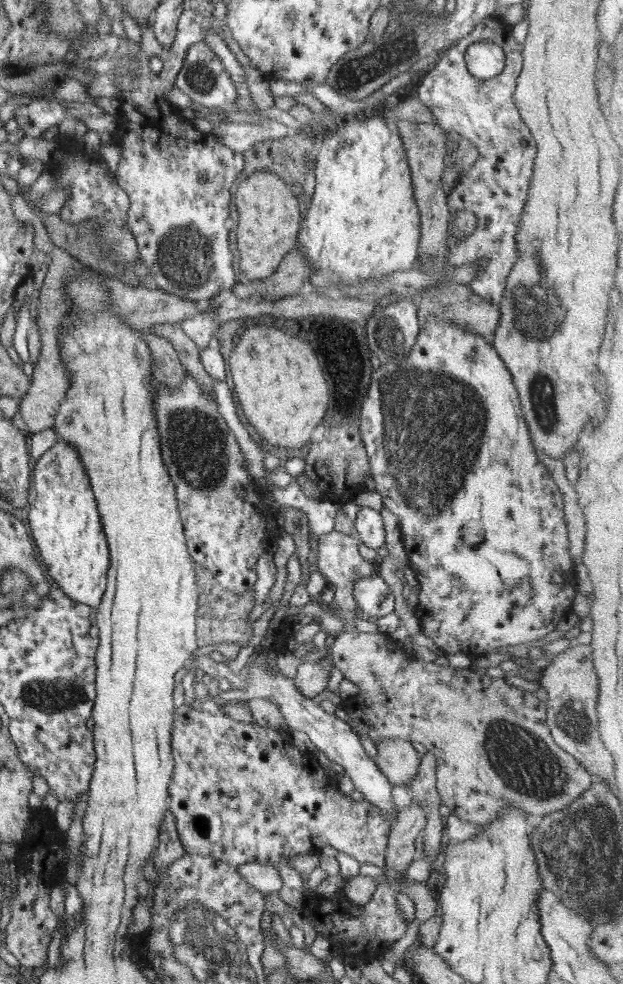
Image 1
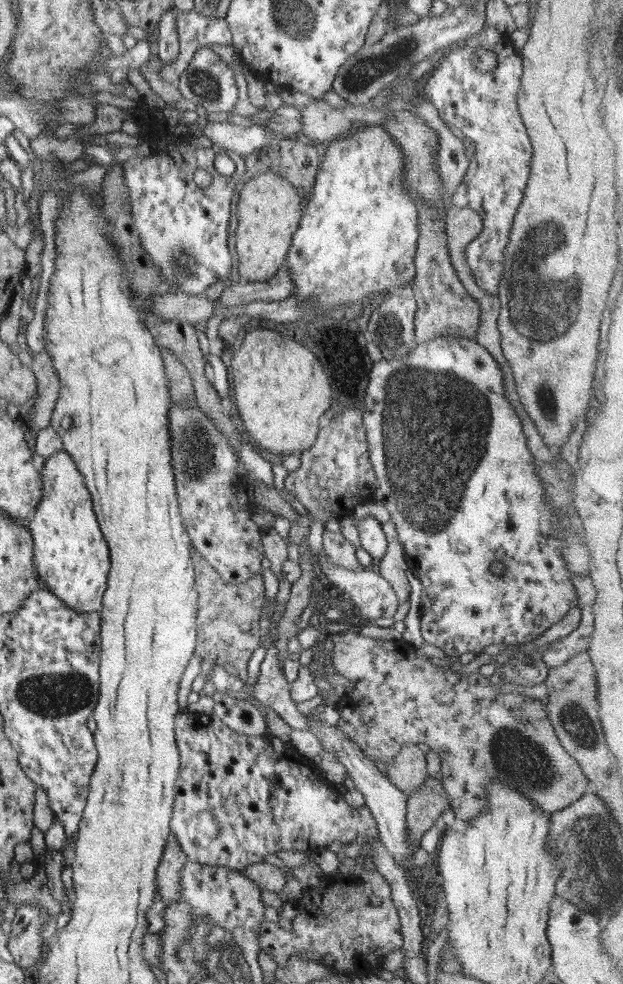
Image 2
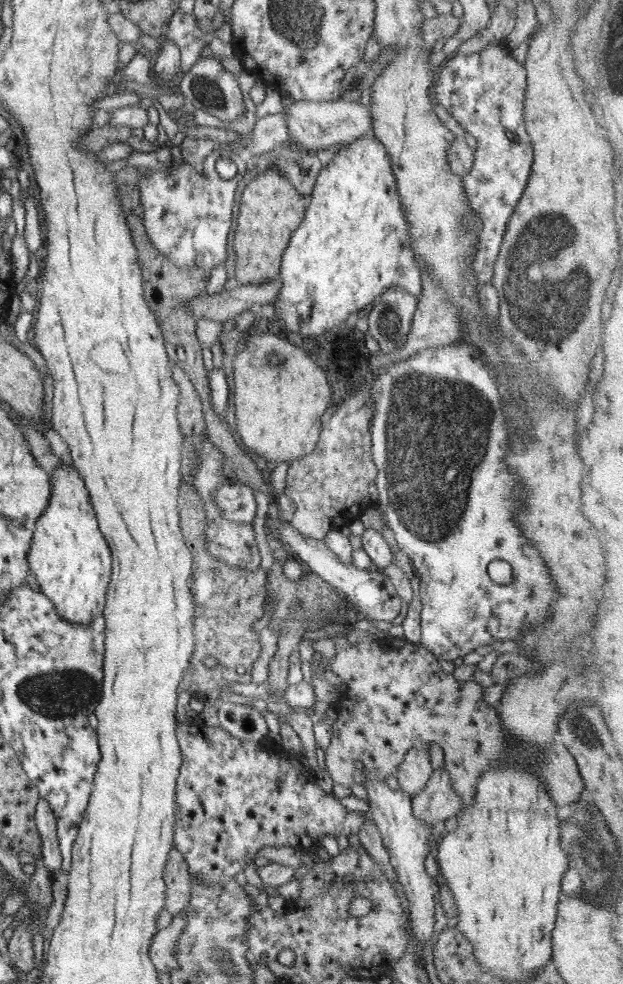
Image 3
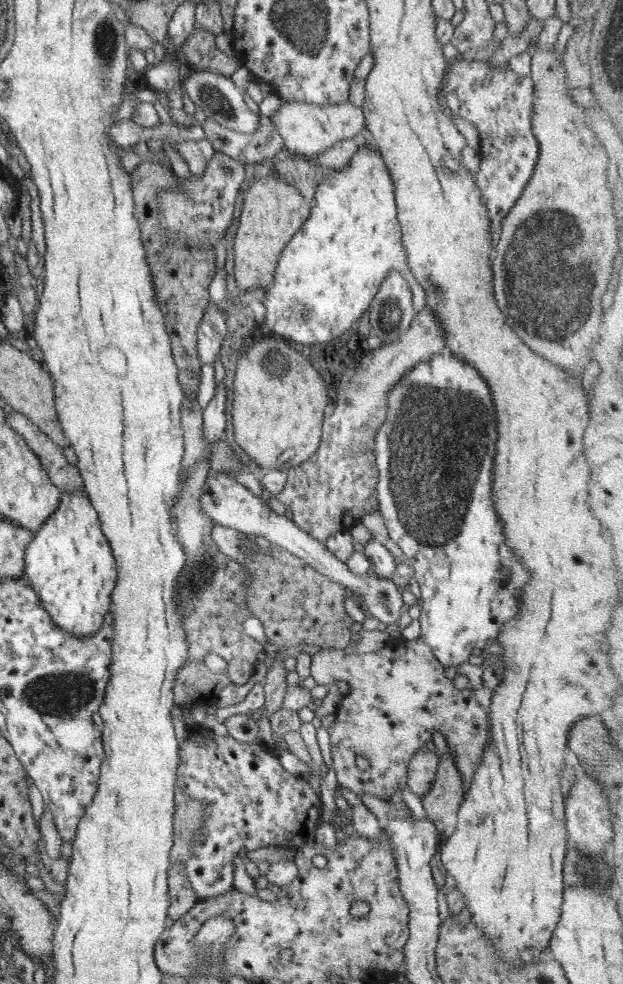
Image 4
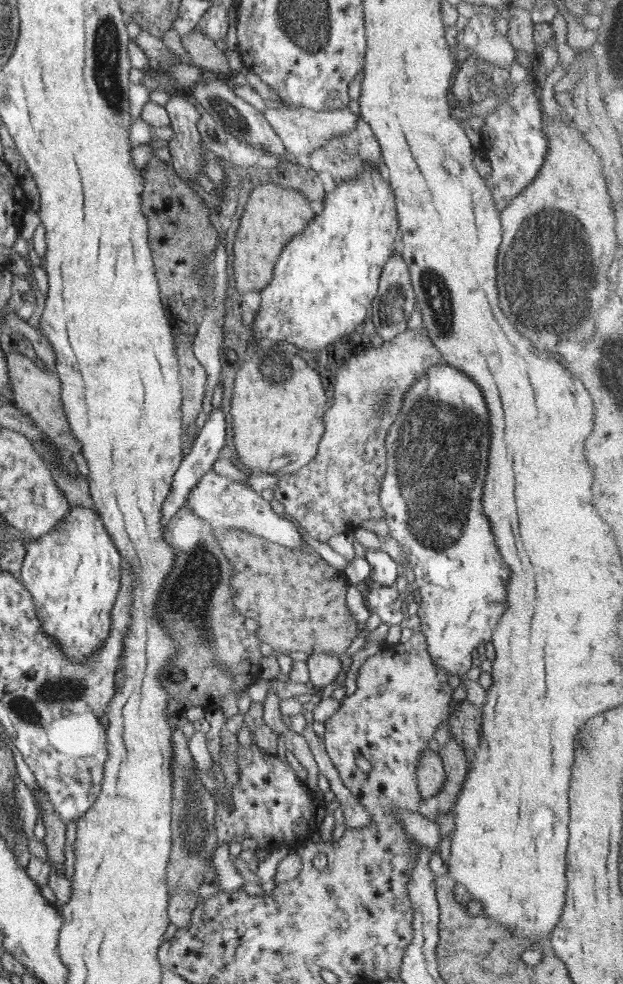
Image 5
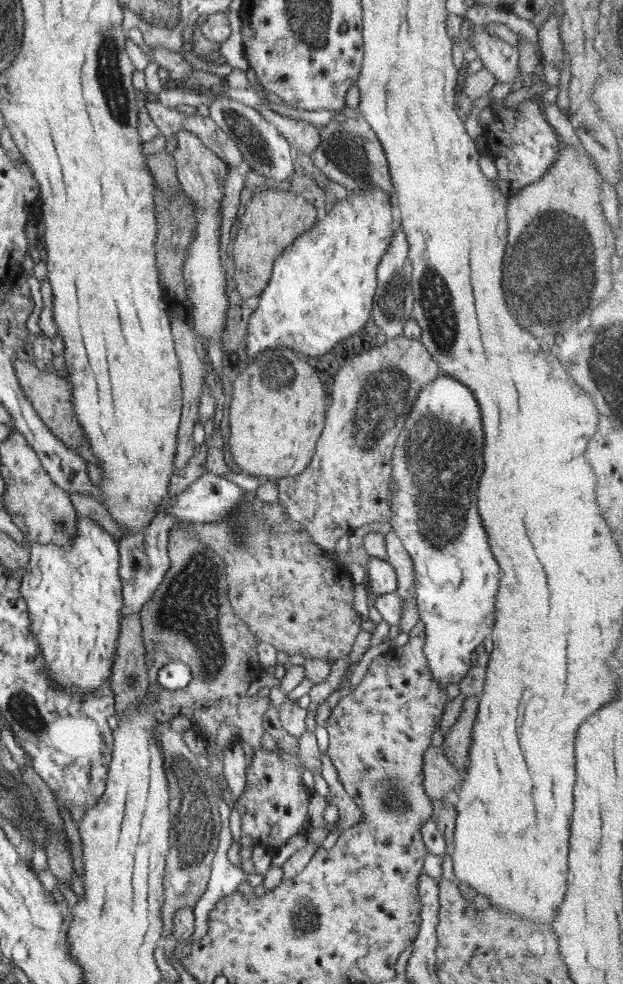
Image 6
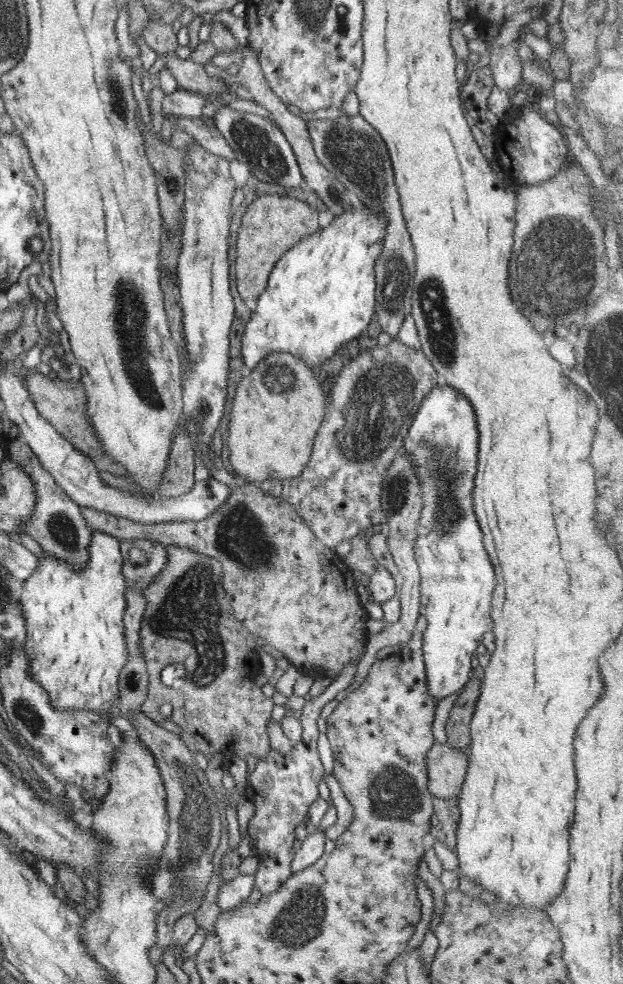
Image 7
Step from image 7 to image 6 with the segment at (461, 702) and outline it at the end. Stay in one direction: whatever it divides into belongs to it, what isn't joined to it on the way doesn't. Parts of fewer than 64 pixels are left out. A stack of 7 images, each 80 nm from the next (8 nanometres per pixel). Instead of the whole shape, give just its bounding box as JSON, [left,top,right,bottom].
[440,696,478,777]

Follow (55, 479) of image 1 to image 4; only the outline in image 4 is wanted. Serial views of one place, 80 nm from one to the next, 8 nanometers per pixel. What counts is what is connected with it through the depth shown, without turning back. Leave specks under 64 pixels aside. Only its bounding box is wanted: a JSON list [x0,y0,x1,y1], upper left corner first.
[21,490,116,637]

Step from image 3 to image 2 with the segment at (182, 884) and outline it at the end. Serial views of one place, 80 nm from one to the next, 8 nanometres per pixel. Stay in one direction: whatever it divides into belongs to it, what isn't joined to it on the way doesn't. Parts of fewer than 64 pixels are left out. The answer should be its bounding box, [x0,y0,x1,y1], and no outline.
[156,832,187,906]

